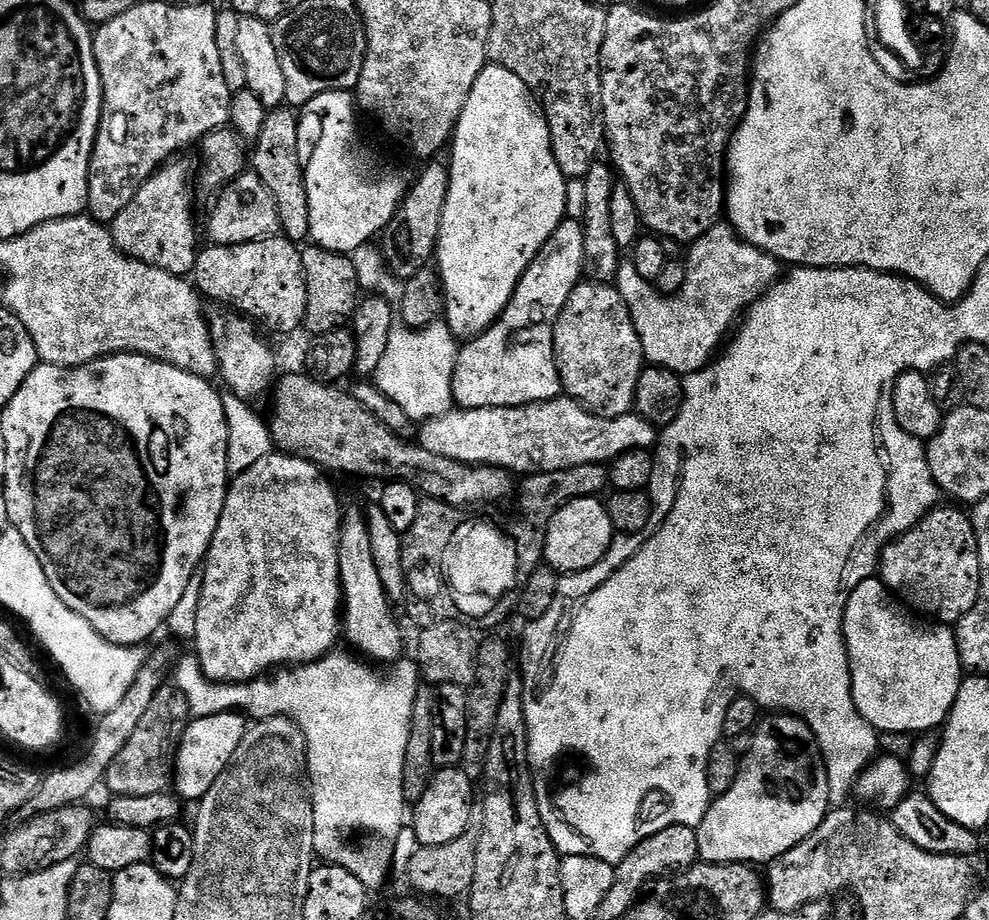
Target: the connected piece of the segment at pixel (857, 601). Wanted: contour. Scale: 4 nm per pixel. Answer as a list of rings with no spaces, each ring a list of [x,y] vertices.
[[[873,578],[862,581],[848,596],[848,601],[844,607],[844,645],[848,648],[848,665],[852,671],[854,706],[862,714],[862,718],[866,718],[866,722],[872,724],[877,733],[906,732],[909,734],[921,734],[939,729],[947,721],[948,712],[954,706],[954,698],[958,698],[958,690],[962,679],[962,665],[960,663],[956,632],[951,627],[939,622],[925,622],[923,619],[917,618],[897,597],[888,591],[887,586],[879,578]]]

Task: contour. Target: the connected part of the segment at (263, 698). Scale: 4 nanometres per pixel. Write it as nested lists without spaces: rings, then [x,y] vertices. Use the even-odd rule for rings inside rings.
[[[333,650],[327,656],[321,658],[321,660],[311,660],[308,664],[299,666],[288,666],[283,670],[276,670],[271,674],[258,676],[255,680],[247,680],[241,684],[220,684],[216,680],[211,680],[209,676],[204,675],[204,671],[200,669],[200,659],[195,654],[188,654],[188,656],[181,655],[176,661],[174,686],[178,690],[182,690],[182,694],[186,694],[189,713],[195,718],[210,718],[214,714],[239,712],[248,718],[287,716],[296,721],[296,725],[300,727],[302,734],[306,738],[306,746],[308,747],[308,779],[312,789],[312,805],[314,806],[314,846],[316,847],[316,856],[319,859],[324,859],[321,861],[327,862],[329,865],[350,870],[350,874],[354,874],[354,878],[358,878],[358,882],[362,882],[365,888],[375,890],[375,888],[383,886],[384,879],[388,876],[388,867],[392,864],[392,844],[388,840],[394,839],[403,828],[406,828],[406,812],[404,816],[406,803],[403,796],[403,766],[405,765],[406,744],[410,737],[411,710],[414,708],[415,694],[420,690],[422,685],[422,677],[415,659],[412,658],[408,658],[408,660],[407,658],[401,658],[395,661],[391,665],[392,673],[383,680],[374,669],[367,668],[367,666],[372,666],[365,663],[363,659],[357,658],[355,655],[352,656],[343,656],[340,650]],[[351,832],[369,832],[370,835],[381,836],[384,840],[368,840],[365,844],[351,844],[347,840],[347,836]]]

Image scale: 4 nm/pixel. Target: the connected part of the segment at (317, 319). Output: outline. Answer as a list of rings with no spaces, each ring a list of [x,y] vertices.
[[[308,246],[300,253],[302,270],[306,278],[306,318],[307,331],[329,332],[335,328],[345,327],[356,315],[356,306],[362,299],[362,291],[348,254],[331,252],[325,248]]]

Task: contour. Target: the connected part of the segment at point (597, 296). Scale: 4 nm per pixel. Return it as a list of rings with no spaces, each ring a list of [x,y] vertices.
[[[591,282],[577,284],[556,323],[554,350],[563,391],[572,399],[606,418],[633,411],[638,378],[646,361],[638,330],[617,288]]]

